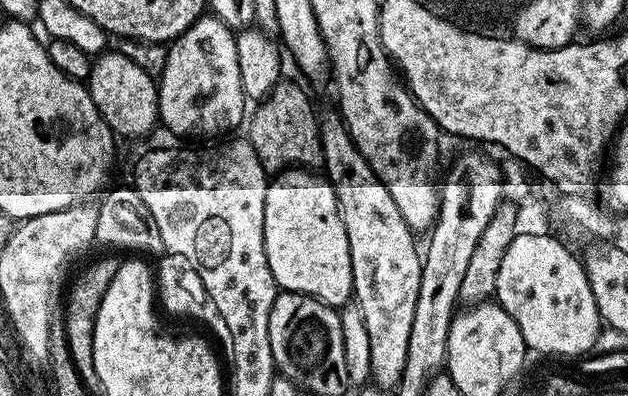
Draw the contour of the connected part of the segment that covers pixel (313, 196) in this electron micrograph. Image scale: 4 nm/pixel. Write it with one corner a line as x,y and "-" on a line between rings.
293,168
281,170
269,181
264,209
266,260
281,291
289,294
305,294
318,299
319,302
325,302
330,307
343,308
349,305
353,297
350,244
344,221
340,218
334,188
328,183
327,177
317,174
308,168

